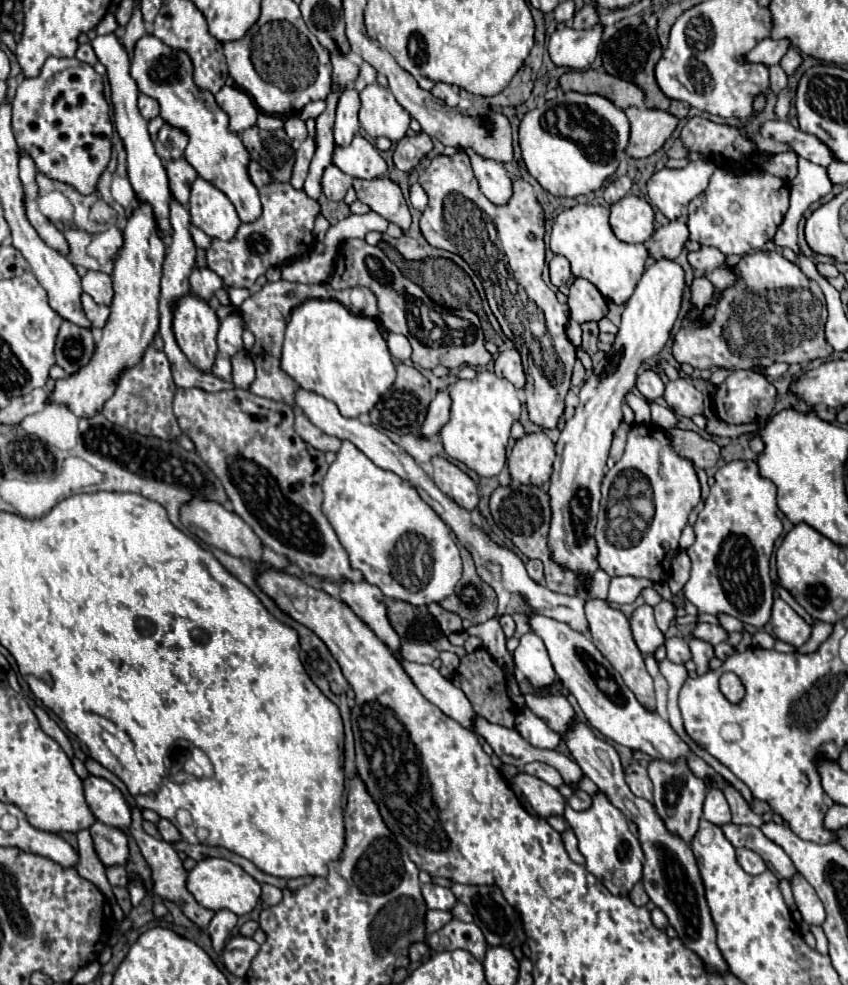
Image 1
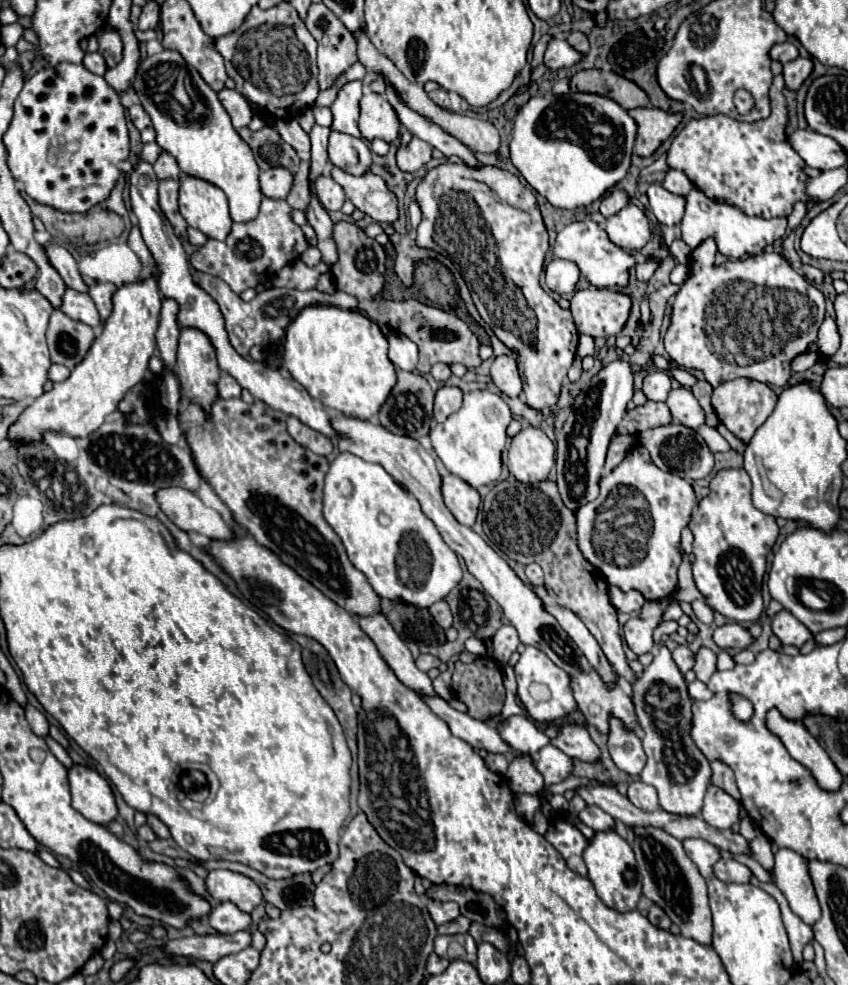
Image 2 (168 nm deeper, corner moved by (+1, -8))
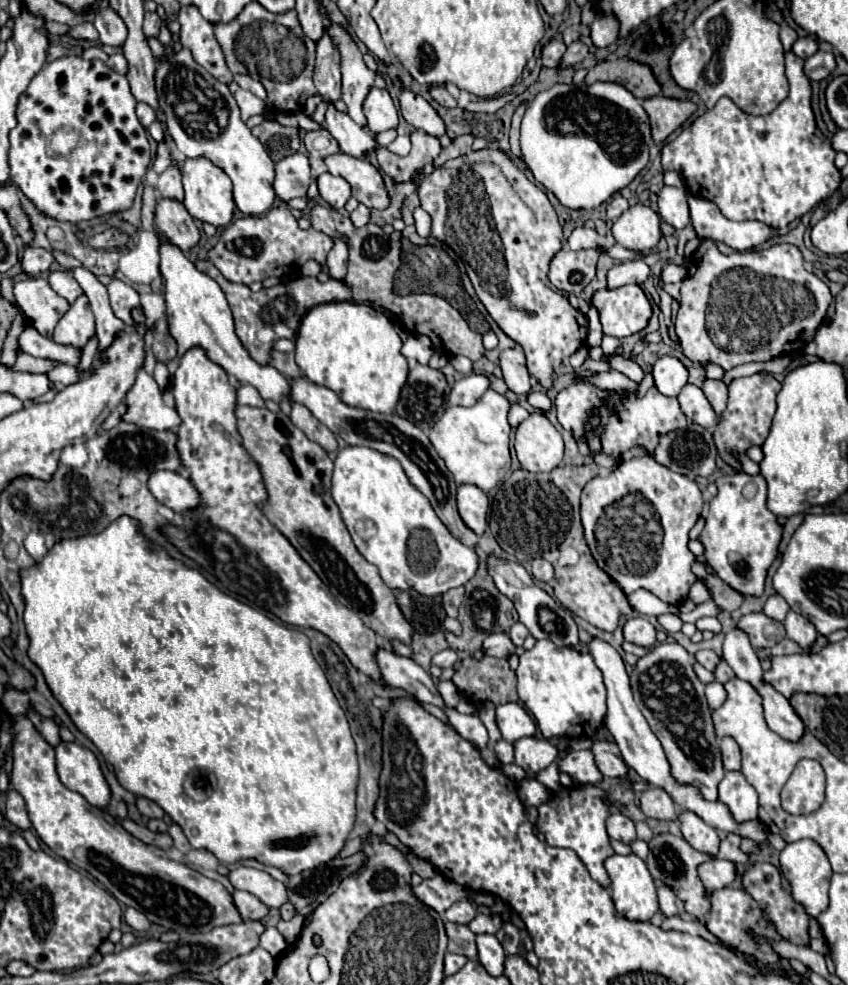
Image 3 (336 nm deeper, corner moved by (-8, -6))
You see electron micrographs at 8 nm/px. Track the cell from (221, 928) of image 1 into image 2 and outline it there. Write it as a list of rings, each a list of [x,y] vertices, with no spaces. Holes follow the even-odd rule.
[[[222,902],[210,914],[208,924],[218,934],[236,934],[238,930],[246,930],[250,926],[250,914],[240,912],[236,906],[232,906],[232,902]]]

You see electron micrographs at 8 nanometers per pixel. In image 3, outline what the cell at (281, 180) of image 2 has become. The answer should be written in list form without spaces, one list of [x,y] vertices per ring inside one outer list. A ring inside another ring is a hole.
[[[295,152],[275,164],[275,194],[281,200],[291,200],[297,196],[307,196],[311,184],[309,160],[303,152]]]

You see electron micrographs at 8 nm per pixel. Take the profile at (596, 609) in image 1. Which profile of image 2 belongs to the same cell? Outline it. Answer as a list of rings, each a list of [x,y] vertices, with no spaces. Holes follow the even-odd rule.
[[[510,476],[508,480],[496,484],[482,504],[486,512],[484,534],[488,540],[512,560],[514,554],[528,554],[528,562],[542,566],[548,594],[560,606],[570,608],[586,624],[586,628],[598,640],[612,670],[620,678],[634,682],[636,674],[624,654],[616,610],[608,598],[608,584],[604,582],[604,576],[580,554],[576,546],[576,516],[560,502],[556,484],[546,480],[538,482],[536,486],[528,486]]]

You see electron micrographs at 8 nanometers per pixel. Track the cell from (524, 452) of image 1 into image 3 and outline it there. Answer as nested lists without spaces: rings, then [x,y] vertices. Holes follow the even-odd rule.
[[[533,412],[517,426],[515,452],[521,468],[529,472],[551,472],[563,460],[564,441],[545,414]]]

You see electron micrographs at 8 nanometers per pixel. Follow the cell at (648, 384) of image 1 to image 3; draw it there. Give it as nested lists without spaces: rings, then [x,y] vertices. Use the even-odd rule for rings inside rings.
[[[661,356],[653,366],[655,386],[665,396],[677,396],[681,388],[687,384],[689,372],[683,362],[675,356]]]

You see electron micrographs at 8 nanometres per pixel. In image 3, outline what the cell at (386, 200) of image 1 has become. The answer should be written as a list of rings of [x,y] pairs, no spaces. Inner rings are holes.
[[[345,152],[325,158],[325,166],[333,176],[341,176],[351,184],[353,198],[369,208],[387,208],[389,196],[379,170],[367,158],[355,158]]]

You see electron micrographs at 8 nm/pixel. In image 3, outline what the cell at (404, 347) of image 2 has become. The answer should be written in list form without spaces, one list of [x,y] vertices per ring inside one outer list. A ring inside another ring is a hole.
[[[409,336],[409,340],[403,344],[403,356],[409,360],[417,360],[419,364],[427,364],[433,356],[433,344],[427,336]]]

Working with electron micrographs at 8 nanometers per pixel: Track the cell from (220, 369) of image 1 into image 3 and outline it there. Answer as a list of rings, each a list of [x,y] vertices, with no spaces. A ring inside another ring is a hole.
[[[239,386],[237,388],[237,402],[247,404],[247,406],[265,408],[265,400],[261,398],[261,394],[253,386]]]

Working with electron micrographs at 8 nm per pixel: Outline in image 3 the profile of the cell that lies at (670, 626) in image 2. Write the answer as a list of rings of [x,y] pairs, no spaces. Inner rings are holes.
[[[661,614],[661,616],[657,616],[657,622],[663,626],[665,632],[679,632],[681,624],[683,624],[677,614]]]

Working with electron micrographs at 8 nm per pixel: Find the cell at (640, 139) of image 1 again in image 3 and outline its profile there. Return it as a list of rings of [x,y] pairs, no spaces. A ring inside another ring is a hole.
[[[653,96],[653,98],[643,100],[643,108],[651,120],[653,140],[663,142],[671,132],[675,132],[697,110],[697,104],[693,104],[691,100]]]

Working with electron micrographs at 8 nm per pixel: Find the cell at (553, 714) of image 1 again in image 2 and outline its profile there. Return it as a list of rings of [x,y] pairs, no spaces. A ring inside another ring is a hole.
[[[566,724],[558,728],[558,734],[550,740],[552,746],[560,748],[564,754],[572,758],[580,758],[586,762],[594,762],[600,756],[598,746],[590,740],[588,732],[580,724]]]

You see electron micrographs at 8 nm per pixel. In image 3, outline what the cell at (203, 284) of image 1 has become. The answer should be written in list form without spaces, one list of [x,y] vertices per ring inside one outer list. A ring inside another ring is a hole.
[[[197,260],[195,266],[201,272],[205,272],[207,276],[213,276],[213,280],[217,280],[221,290],[225,292],[227,302],[229,302],[231,312],[233,312],[233,318],[235,318],[235,334],[239,336],[239,340],[245,346],[245,350],[249,352],[249,356],[261,366],[269,364],[269,360],[271,360],[271,344],[261,344],[255,338],[255,328],[259,326],[259,322],[273,328],[275,340],[277,338],[291,338],[291,336],[297,334],[297,328],[299,328],[303,316],[313,306],[333,302],[333,300],[351,300],[351,290],[343,282],[337,282],[333,278],[329,278],[327,282],[319,282],[317,278],[301,276],[301,278],[295,278],[295,280],[289,280],[289,282],[281,282],[273,288],[261,288],[259,292],[251,292],[249,286],[245,286],[245,284],[233,284],[233,282],[225,280],[225,276],[209,260]]]

